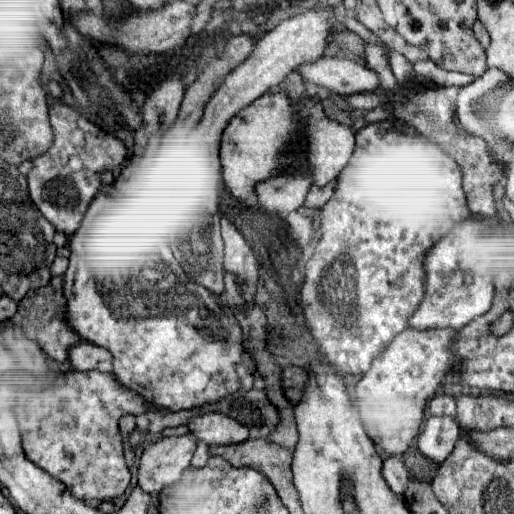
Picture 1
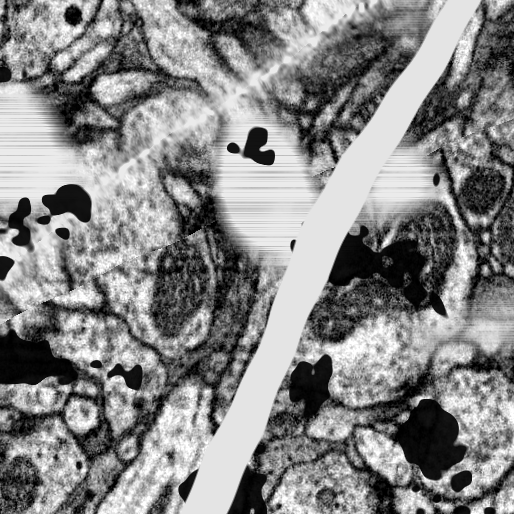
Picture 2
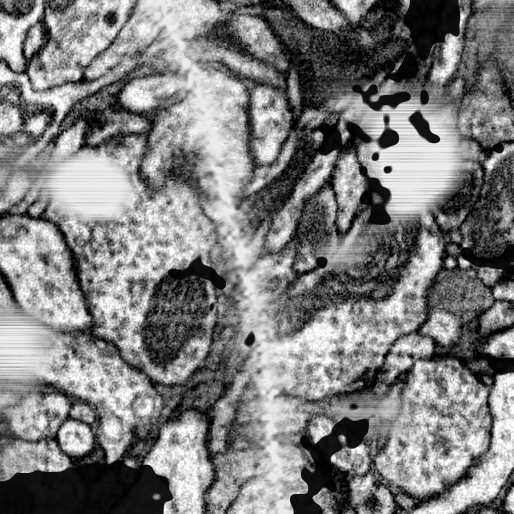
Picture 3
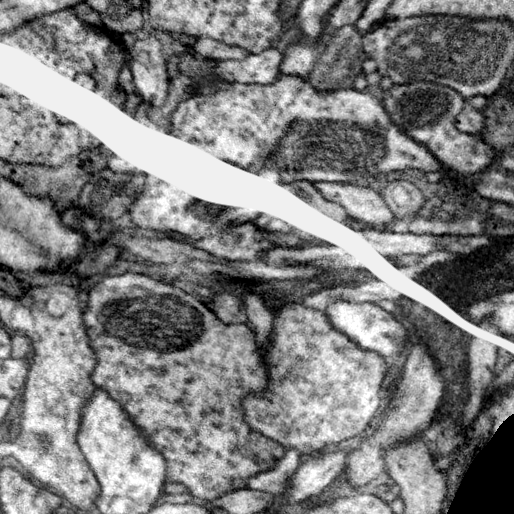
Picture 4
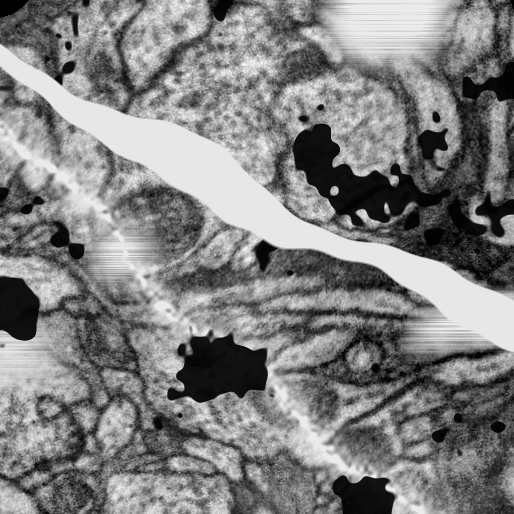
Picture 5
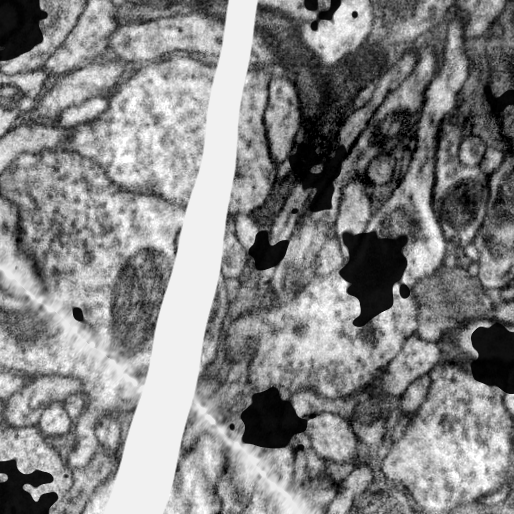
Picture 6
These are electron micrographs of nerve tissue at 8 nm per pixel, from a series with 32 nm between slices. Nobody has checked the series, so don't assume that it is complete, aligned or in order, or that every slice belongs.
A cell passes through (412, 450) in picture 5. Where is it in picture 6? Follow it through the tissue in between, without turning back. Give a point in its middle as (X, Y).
(492, 161)

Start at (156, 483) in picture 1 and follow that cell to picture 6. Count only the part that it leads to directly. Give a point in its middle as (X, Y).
(331, 438)

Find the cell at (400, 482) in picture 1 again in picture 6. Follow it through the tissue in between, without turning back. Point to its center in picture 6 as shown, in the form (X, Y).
(109, 432)

